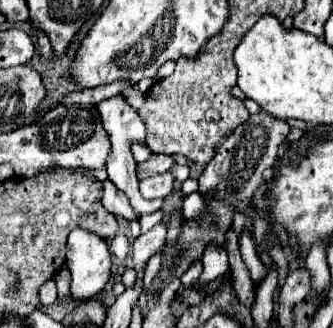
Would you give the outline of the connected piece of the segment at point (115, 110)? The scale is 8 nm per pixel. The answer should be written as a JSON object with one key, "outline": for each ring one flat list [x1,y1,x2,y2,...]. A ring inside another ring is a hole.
{"outline":[[116,95,116,97,110,97,110,99,104,99,100,103,96,103,96,109,100,113,100,119,102,119,102,125,110,137,110,143,112,143,112,153,108,157,108,165,106,165,106,171,108,171,108,179,120,189,124,191,128,197,130,197,130,205,134,209,136,215,146,215,146,213,152,213,152,211,158,211,164,201,162,199,144,199,138,191,138,181,136,181,136,161,134,161,134,155,132,155,132,145,134,143,144,143,146,139,146,125,144,121,140,119,138,111,126,101,126,97,122,95]]}

